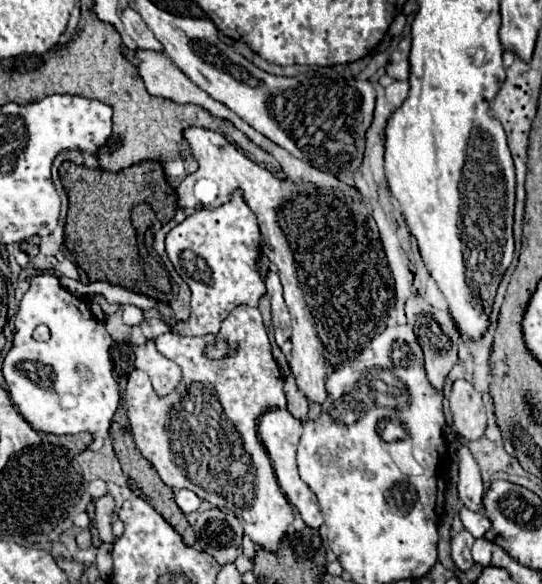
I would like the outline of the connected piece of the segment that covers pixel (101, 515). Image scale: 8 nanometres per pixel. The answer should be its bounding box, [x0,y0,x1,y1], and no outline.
[94,495,114,543]

